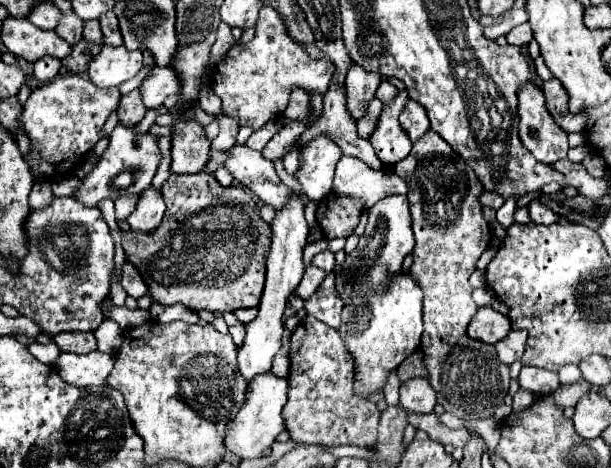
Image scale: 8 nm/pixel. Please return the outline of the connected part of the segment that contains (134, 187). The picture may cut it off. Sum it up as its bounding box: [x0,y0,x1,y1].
[72,124,160,208]

